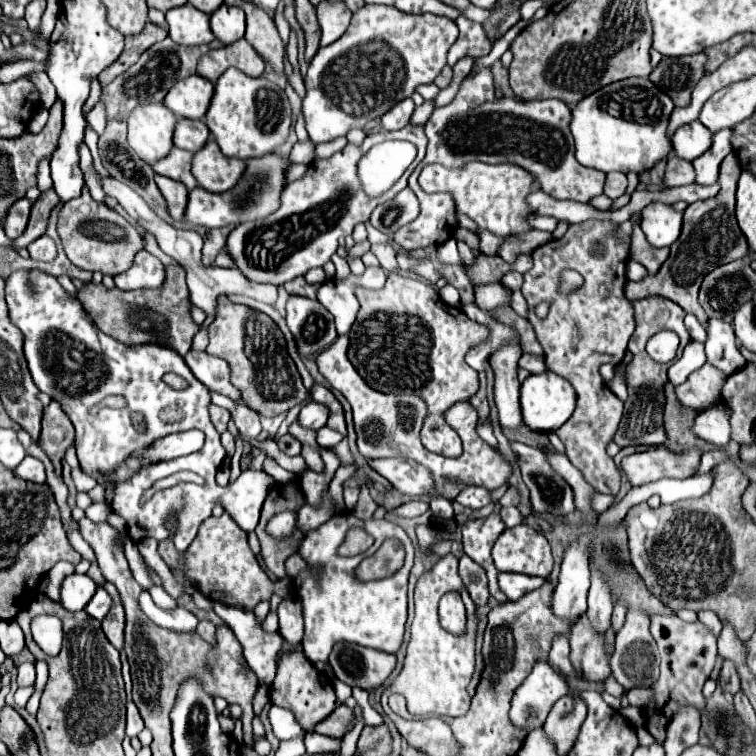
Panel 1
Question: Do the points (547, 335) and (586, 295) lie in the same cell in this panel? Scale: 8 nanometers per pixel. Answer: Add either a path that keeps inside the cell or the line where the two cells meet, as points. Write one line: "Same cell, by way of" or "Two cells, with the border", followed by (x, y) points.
Same cell, by way of (583, 308)

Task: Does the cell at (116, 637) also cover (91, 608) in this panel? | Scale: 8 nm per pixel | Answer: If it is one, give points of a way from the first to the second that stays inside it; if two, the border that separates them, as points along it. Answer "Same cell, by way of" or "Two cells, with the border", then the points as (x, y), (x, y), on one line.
Two cells, with the border (101, 621), (108, 614), (108, 611), (112, 606), (112, 598), (110, 597), (110, 594), (106, 590), (102, 589)

